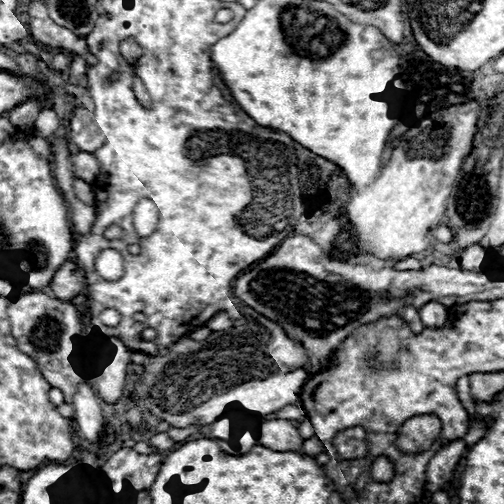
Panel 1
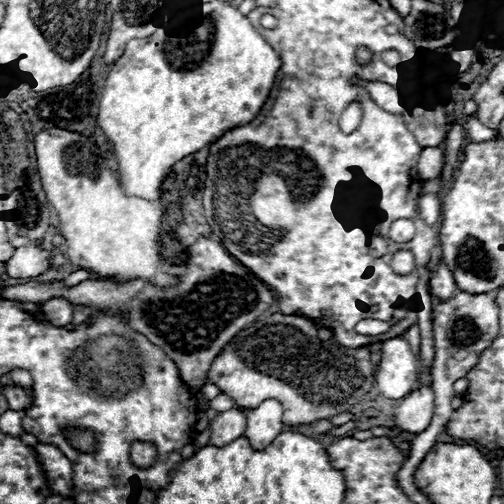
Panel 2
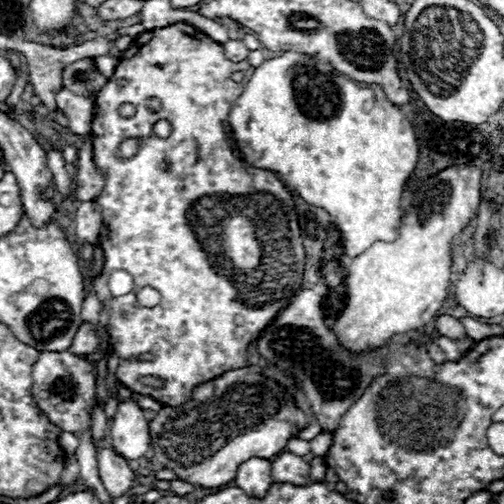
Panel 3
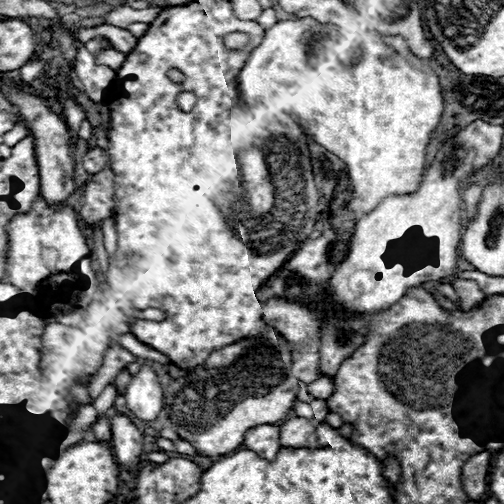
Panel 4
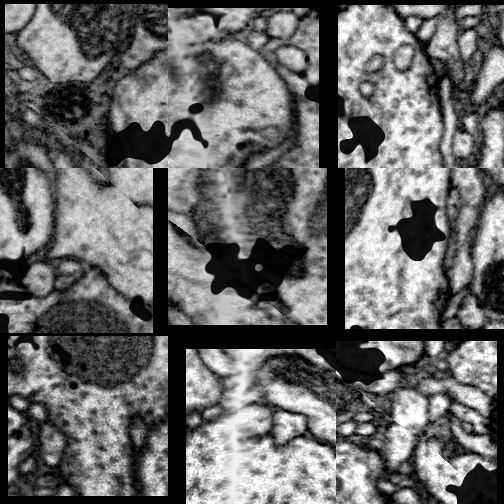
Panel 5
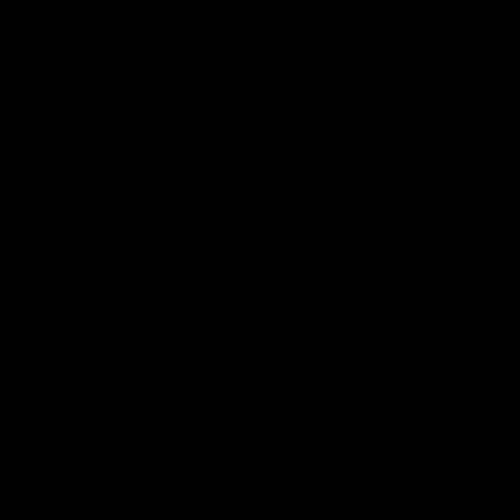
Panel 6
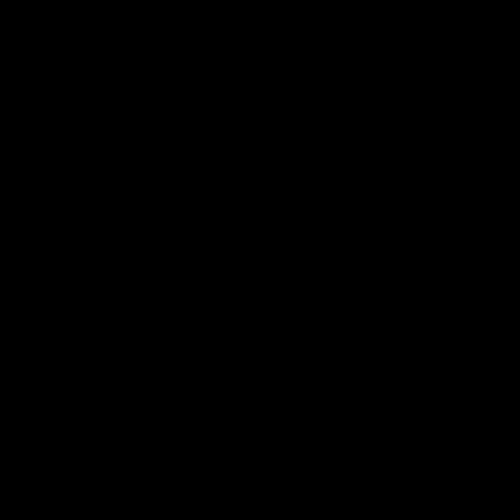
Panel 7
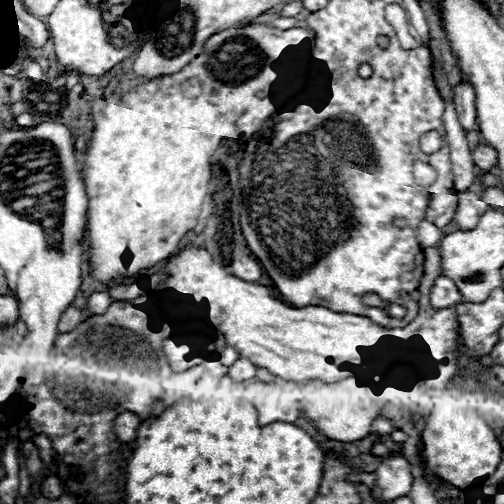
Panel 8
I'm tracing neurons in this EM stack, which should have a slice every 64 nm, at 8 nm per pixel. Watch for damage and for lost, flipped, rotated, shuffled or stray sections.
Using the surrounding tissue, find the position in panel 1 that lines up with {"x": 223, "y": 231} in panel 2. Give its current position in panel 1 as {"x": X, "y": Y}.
{"x": 280, "y": 222}

